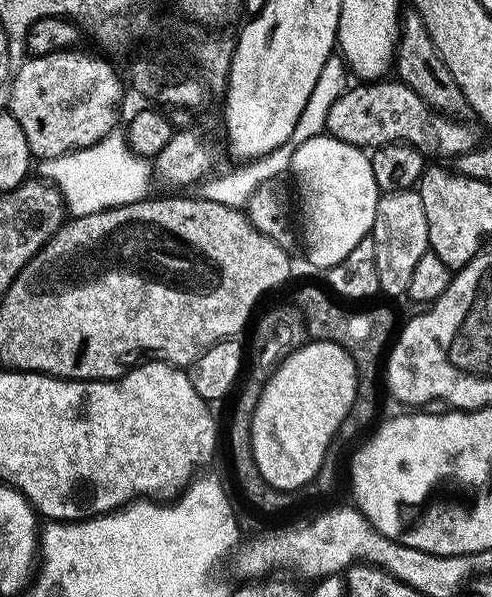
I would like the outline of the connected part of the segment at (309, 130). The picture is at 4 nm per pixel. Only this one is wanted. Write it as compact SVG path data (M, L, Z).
M343 57L328 58L326 64L322 64L322 72L314 84L314 92L310 92L310 100L306 100L306 108L302 108L302 116L298 116L298 124L294 124L294 132L290 136L290 140L286 140L286 144L278 144L278 148L274 148L274 152L263 154L262 157L253 158L243 164L236 164L233 170L228 170L225 174L218 175L219 173L217 173L215 176L209 177L202 186L203 197L214 200L218 204L237 208L247 207L248 201L254 196L254 192L259 186L271 183L276 179L274 177L283 170L285 173L291 167L292 157L299 146L306 144L306 140L325 133L326 116L330 116L330 107L333 106L334 100L338 100L338 96L342 96L345 90L349 89L348 78L350 79L350 71Z

